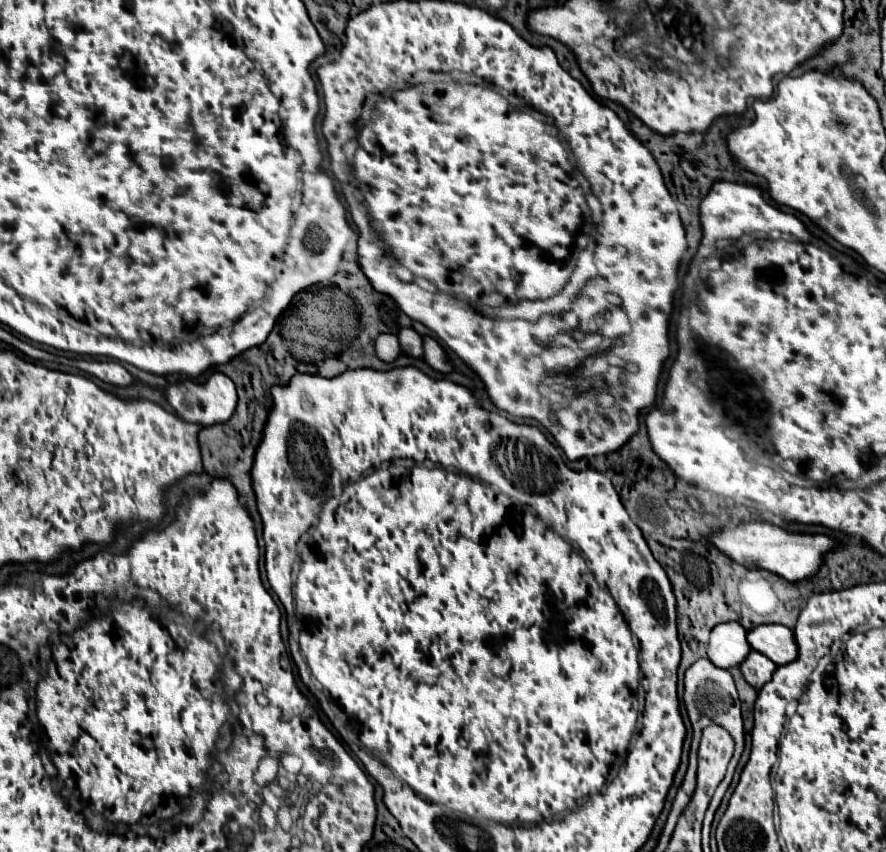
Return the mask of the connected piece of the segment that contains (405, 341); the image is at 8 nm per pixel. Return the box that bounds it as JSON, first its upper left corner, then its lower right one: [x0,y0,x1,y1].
[399,329,423,357]

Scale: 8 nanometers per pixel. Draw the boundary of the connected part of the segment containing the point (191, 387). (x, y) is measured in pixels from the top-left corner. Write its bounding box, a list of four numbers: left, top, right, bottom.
[163,373,237,427]

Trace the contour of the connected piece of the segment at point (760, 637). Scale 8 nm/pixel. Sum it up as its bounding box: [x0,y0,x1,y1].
[747,625,797,665]

